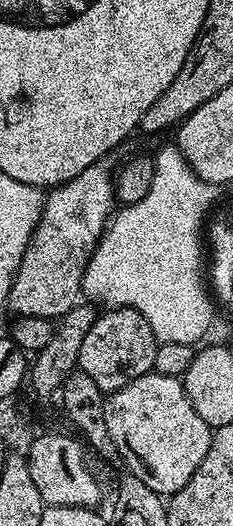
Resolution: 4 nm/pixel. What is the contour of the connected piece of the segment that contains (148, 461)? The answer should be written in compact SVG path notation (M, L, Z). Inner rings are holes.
M155 373L138 377L130 381L130 385L111 392L105 398L104 409L106 433L118 447L125 468L141 478L161 497L171 497L185 487L190 477L194 477L198 465L202 465L212 444L213 428L209 427L206 421L202 421L202 417L198 417L198 409L190 405L190 397L186 397L183 382L177 377Z

